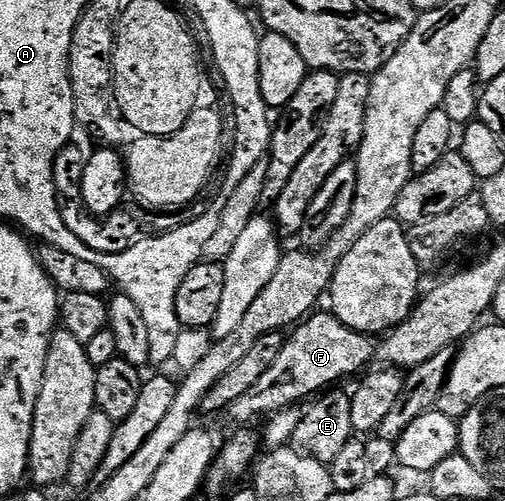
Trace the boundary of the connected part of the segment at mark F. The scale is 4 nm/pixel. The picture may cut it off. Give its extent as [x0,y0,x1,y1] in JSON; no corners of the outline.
[227,311,377,426]

